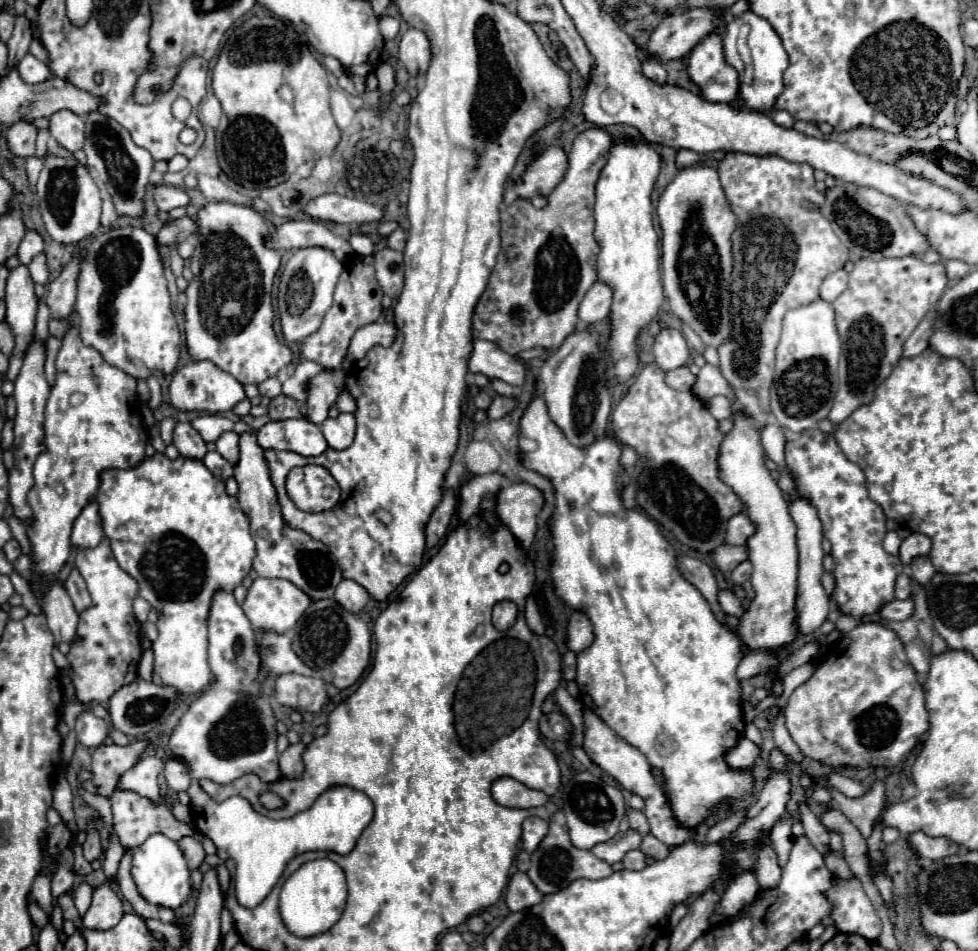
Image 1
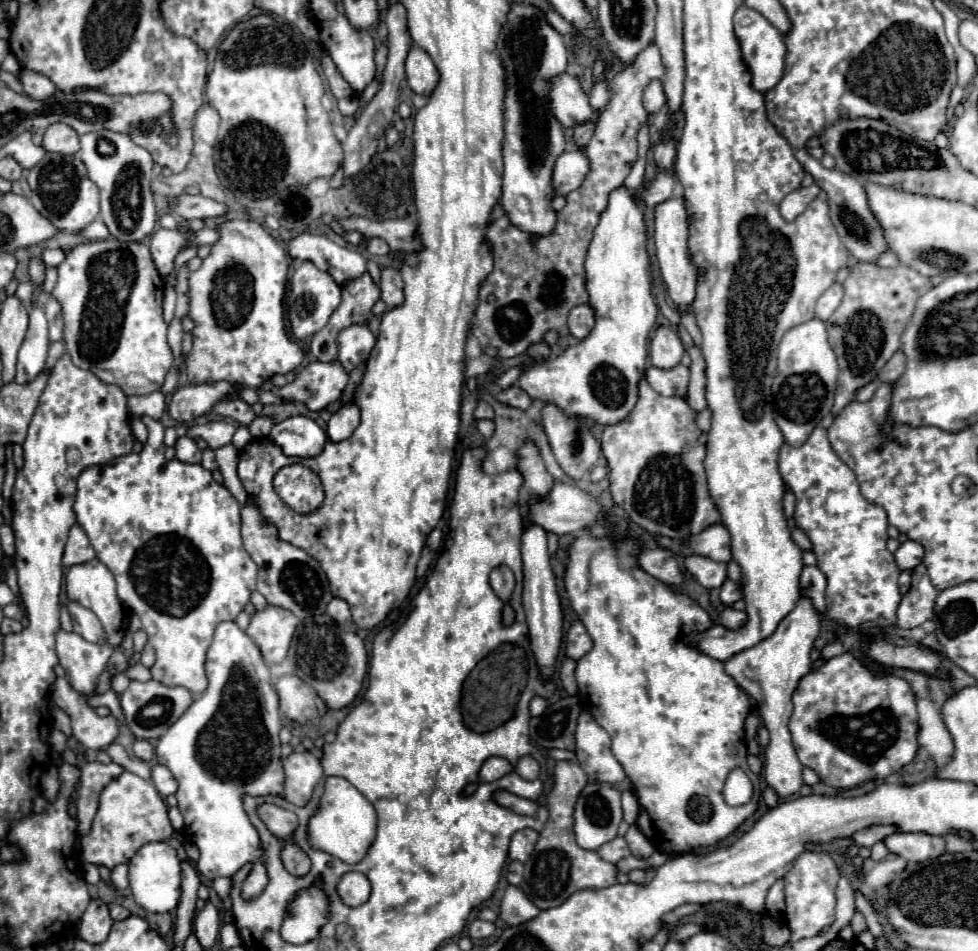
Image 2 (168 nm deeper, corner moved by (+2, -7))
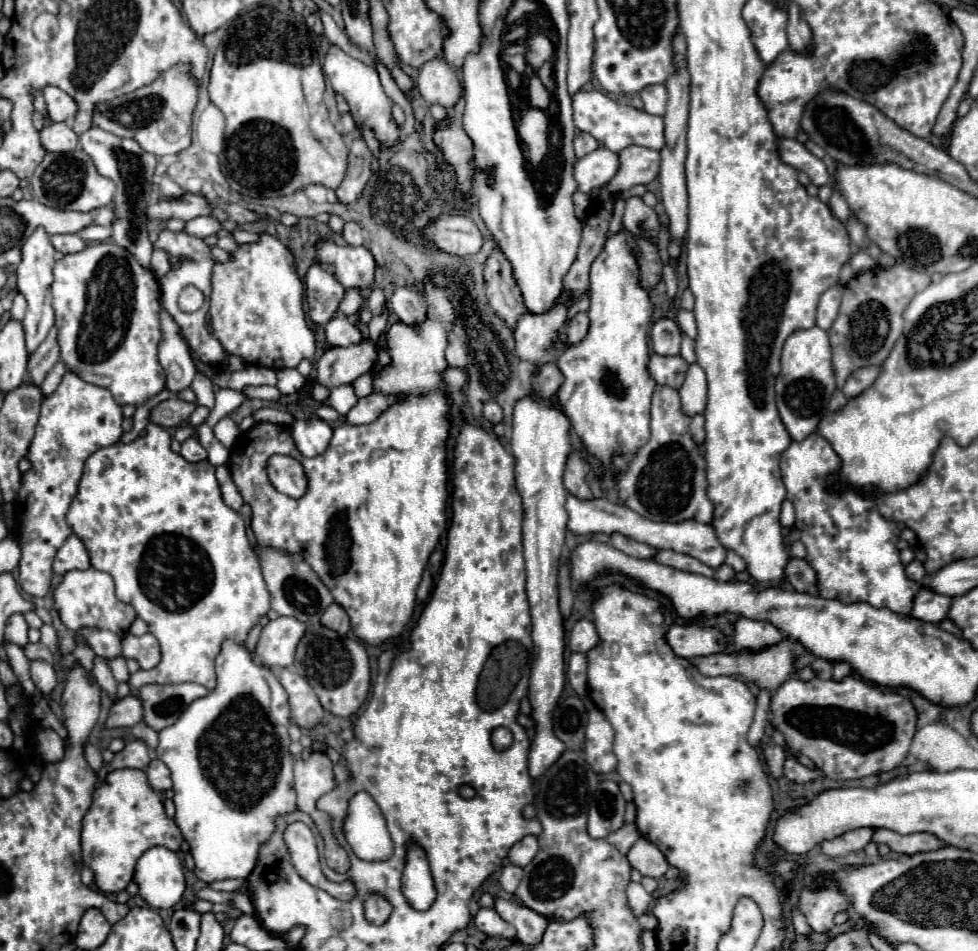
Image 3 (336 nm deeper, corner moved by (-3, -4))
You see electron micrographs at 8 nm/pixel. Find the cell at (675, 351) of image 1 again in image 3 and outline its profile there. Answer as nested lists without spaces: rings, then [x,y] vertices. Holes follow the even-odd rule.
[[[658,319],[650,331],[652,347],[658,355],[680,353],[680,327],[672,319]]]

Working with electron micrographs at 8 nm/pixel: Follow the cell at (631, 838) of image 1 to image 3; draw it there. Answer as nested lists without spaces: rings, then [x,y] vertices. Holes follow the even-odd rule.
[[[624,823],[618,831],[610,833],[610,835],[606,837],[606,841],[608,841],[610,845],[614,845],[622,855],[626,855],[626,853],[630,851],[630,847],[632,847],[640,837],[642,837],[642,835],[640,835],[640,831],[636,829],[634,823]]]

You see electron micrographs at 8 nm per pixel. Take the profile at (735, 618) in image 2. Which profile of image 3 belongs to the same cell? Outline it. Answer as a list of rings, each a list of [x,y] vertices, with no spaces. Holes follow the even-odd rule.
[[[740,617],[734,625],[734,639],[744,651],[758,651],[758,647],[770,647],[770,643],[778,643],[778,639],[784,639],[784,635],[772,623]]]

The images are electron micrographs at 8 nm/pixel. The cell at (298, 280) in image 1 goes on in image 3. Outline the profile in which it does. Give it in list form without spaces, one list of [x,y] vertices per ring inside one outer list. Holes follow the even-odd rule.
[[[312,265],[308,269],[304,283],[306,283],[306,307],[308,307],[306,313],[310,321],[318,325],[328,323],[334,317],[346,289],[338,283],[334,275],[324,271],[320,265]]]

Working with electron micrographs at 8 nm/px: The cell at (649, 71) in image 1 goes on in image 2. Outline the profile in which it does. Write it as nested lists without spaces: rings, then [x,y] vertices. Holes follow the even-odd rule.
[[[653,80],[649,82],[649,86],[643,92],[643,106],[649,114],[655,114],[663,104],[665,104],[665,92],[663,92],[663,82],[661,80]]]

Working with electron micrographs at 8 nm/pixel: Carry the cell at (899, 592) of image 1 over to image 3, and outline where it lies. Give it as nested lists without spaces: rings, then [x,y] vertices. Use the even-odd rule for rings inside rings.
[[[918,559],[910,561],[910,563],[906,565],[906,575],[908,575],[910,579],[914,579],[914,581],[924,581],[924,577],[926,577],[926,571],[924,571],[924,565],[922,565],[922,561],[918,561]]]

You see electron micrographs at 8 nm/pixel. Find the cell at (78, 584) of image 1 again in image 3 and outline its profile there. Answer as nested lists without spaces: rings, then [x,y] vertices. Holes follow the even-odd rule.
[[[88,627],[80,629],[78,633],[84,635],[84,639],[90,643],[90,647],[98,657],[114,659],[122,655],[122,639],[116,633],[104,629],[88,629]]]

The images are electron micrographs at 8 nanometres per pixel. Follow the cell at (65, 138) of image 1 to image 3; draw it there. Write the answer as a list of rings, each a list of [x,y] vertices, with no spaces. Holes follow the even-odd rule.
[[[48,123],[40,131],[40,143],[46,151],[72,151],[78,147],[78,135],[70,123]]]

